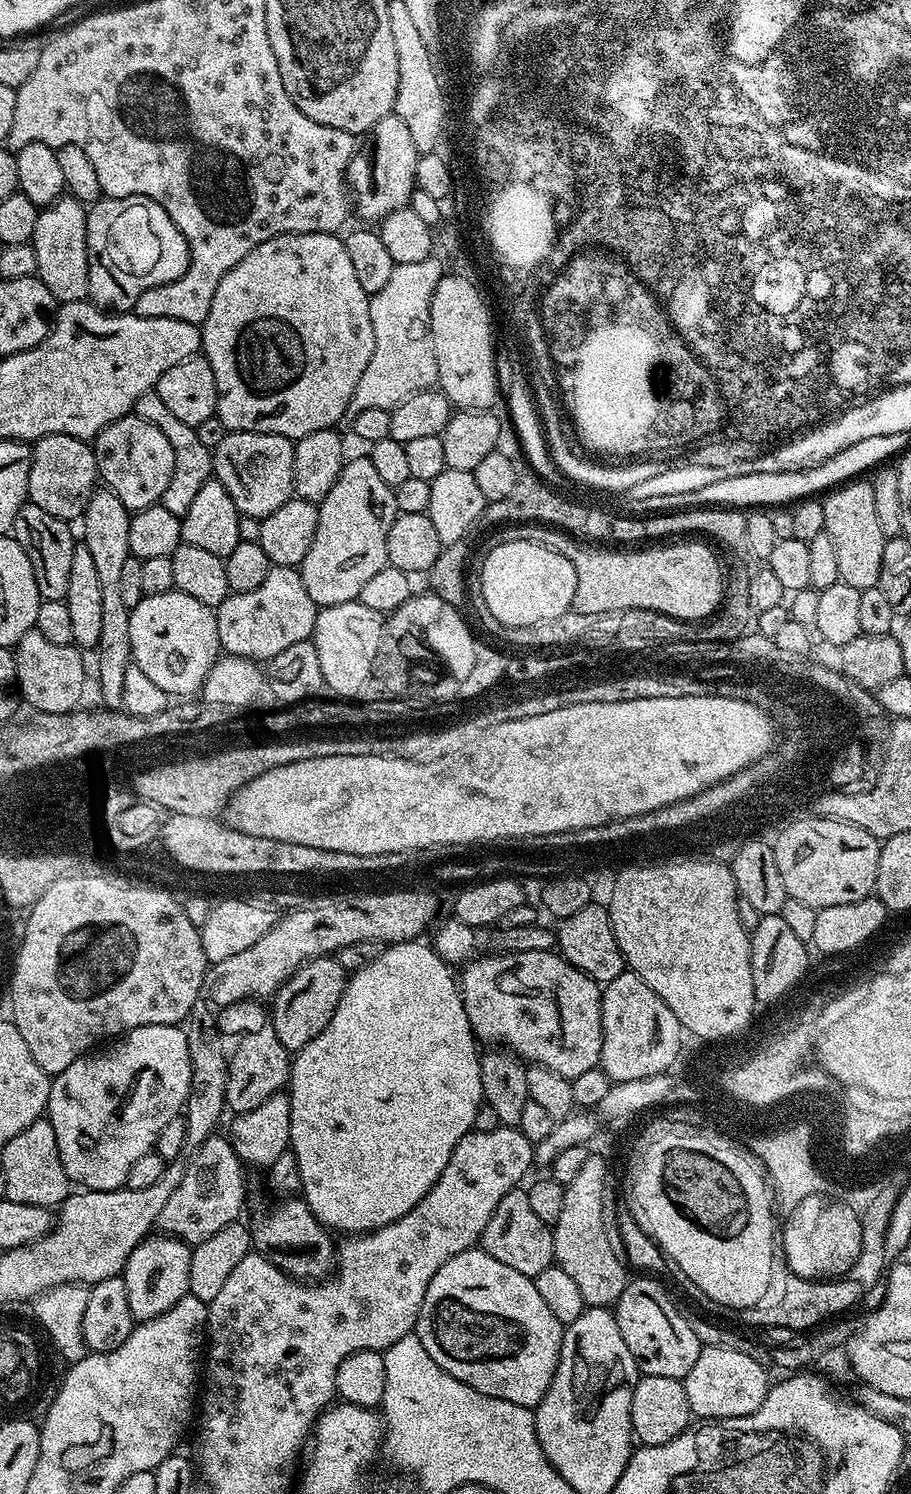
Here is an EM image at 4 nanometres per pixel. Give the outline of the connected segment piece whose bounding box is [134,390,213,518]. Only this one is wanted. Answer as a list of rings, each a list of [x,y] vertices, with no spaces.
[[[154,390],[136,399],[134,414],[150,422],[150,426],[158,426],[158,430],[166,434],[166,442],[170,442],[170,450],[174,450],[174,474],[170,474],[170,486],[166,486],[166,494],[162,494],[160,503],[166,506],[166,510],[170,510],[170,514],[183,518],[186,510],[190,510],[190,505],[194,503],[198,490],[202,490],[202,486],[206,486],[206,482],[213,479],[212,449],[207,448],[199,440],[196,429],[178,419],[162,403],[162,398],[158,398]]]

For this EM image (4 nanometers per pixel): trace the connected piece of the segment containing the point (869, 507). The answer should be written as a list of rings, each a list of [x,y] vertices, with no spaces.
[[[860,478],[855,482],[845,483],[835,490],[829,491],[823,497],[826,522],[824,531],[827,532],[830,542],[834,542],[834,551],[838,557],[838,574],[843,583],[858,589],[874,588],[879,585],[880,571],[882,570],[882,550],[886,537],[882,534],[882,526],[878,526],[878,513],[874,511],[874,490],[867,479]]]

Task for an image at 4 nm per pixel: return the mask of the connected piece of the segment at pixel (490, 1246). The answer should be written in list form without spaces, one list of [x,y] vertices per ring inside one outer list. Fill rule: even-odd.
[[[517,1186],[498,1202],[498,1210],[490,1214],[490,1222],[486,1222],[486,1230],[480,1236],[479,1247],[490,1258],[498,1258],[506,1266],[518,1270],[518,1274],[526,1274],[535,1278],[542,1270],[553,1267],[556,1251],[552,1241],[552,1228],[542,1218],[534,1215],[530,1206],[530,1198],[523,1187]]]

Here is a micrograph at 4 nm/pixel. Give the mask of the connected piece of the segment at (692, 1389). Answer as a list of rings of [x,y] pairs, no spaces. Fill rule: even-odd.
[[[701,1347],[698,1362],[690,1366],[690,1374],[686,1374],[683,1379],[693,1417],[700,1419],[701,1416],[704,1422],[719,1422],[726,1418],[754,1414],[754,1410],[762,1406],[770,1387],[768,1371],[765,1365],[754,1362],[754,1358],[738,1354],[738,1350]]]

